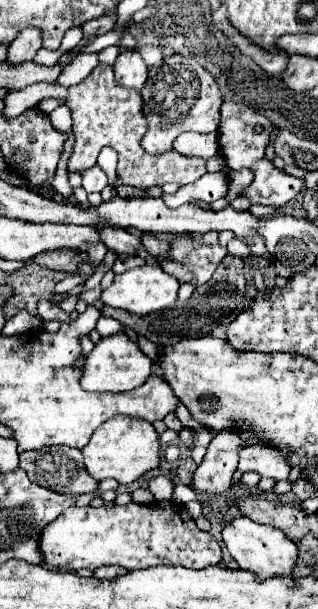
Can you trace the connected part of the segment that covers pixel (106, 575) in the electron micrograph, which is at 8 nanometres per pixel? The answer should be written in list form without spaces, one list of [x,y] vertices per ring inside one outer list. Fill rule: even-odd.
[[[107,565],[107,567],[95,569],[95,577],[99,577],[99,579],[113,579],[117,575],[123,575],[123,573],[127,573],[127,569],[117,567],[117,565]]]

